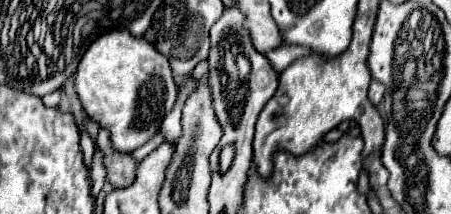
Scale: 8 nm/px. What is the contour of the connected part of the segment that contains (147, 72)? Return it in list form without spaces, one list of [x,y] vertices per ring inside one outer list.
[[[109,31],[97,37],[73,77],[81,107],[89,119],[111,133],[111,145],[123,153],[147,143],[159,131],[161,121],[177,99],[177,85],[167,57],[155,51],[155,45],[143,37],[133,37],[129,31]]]

